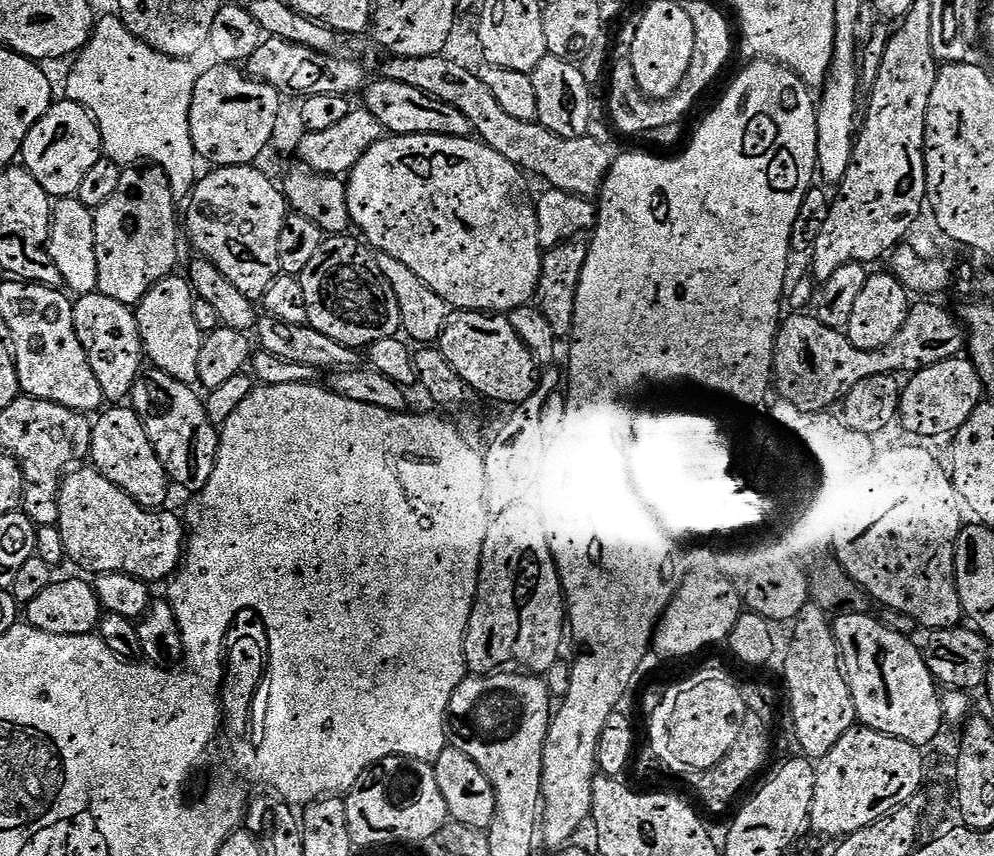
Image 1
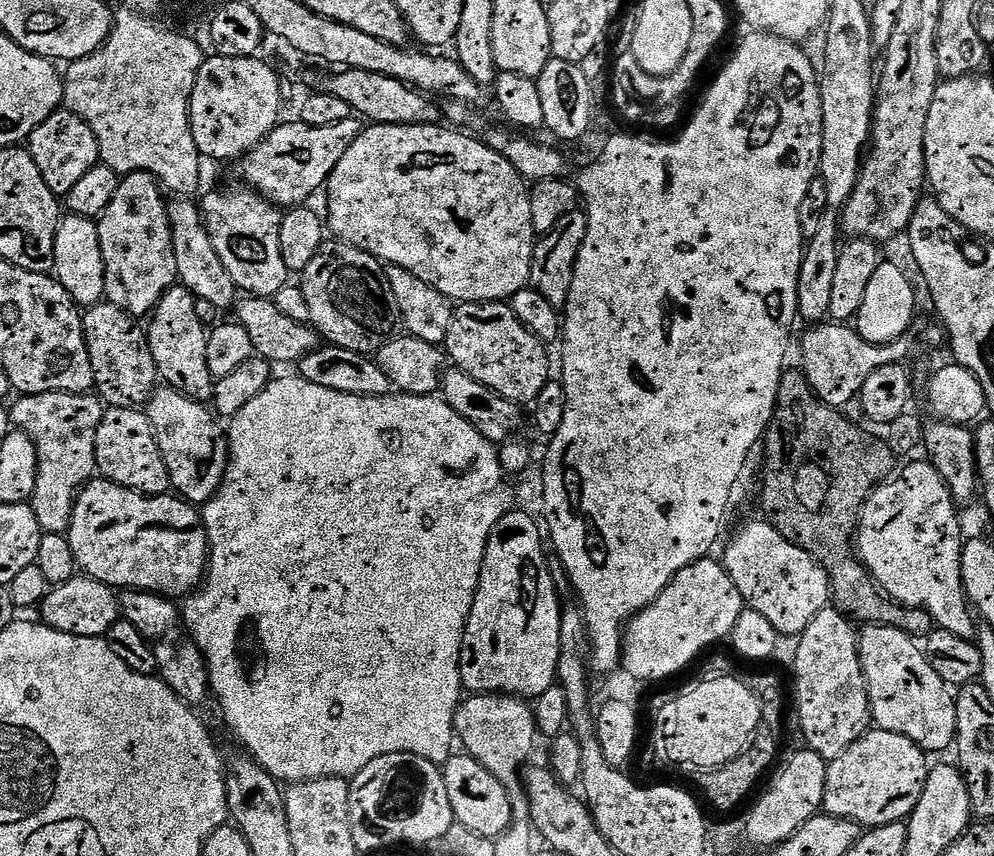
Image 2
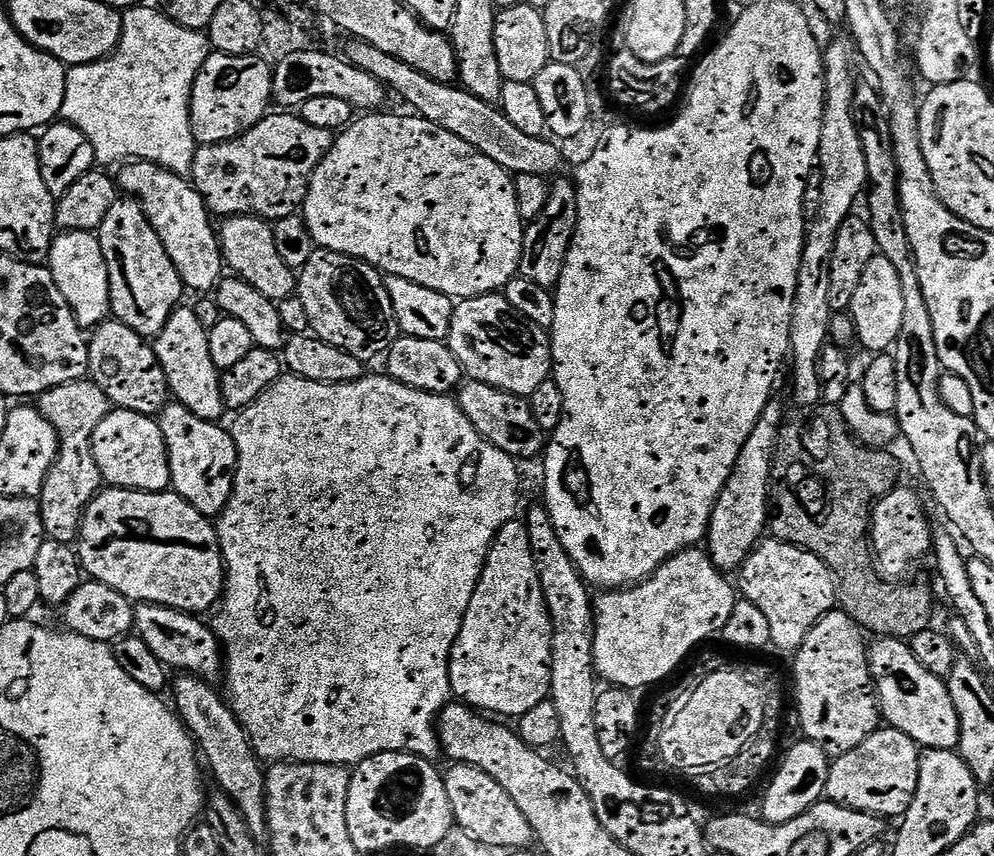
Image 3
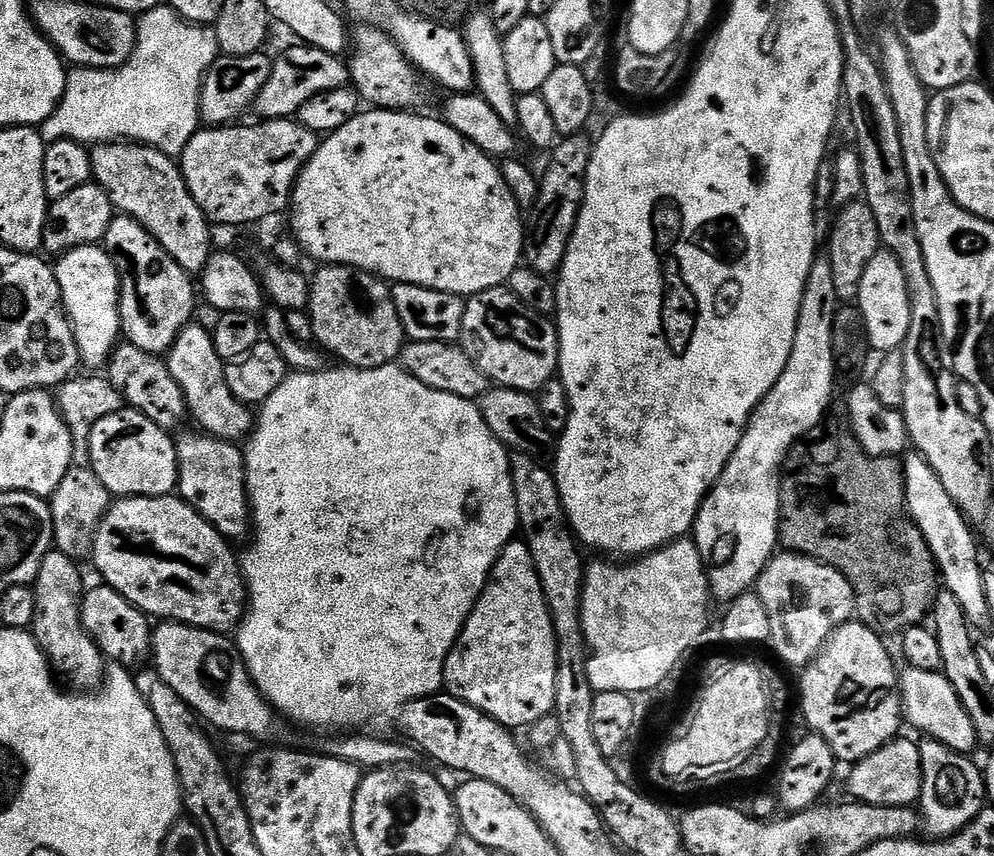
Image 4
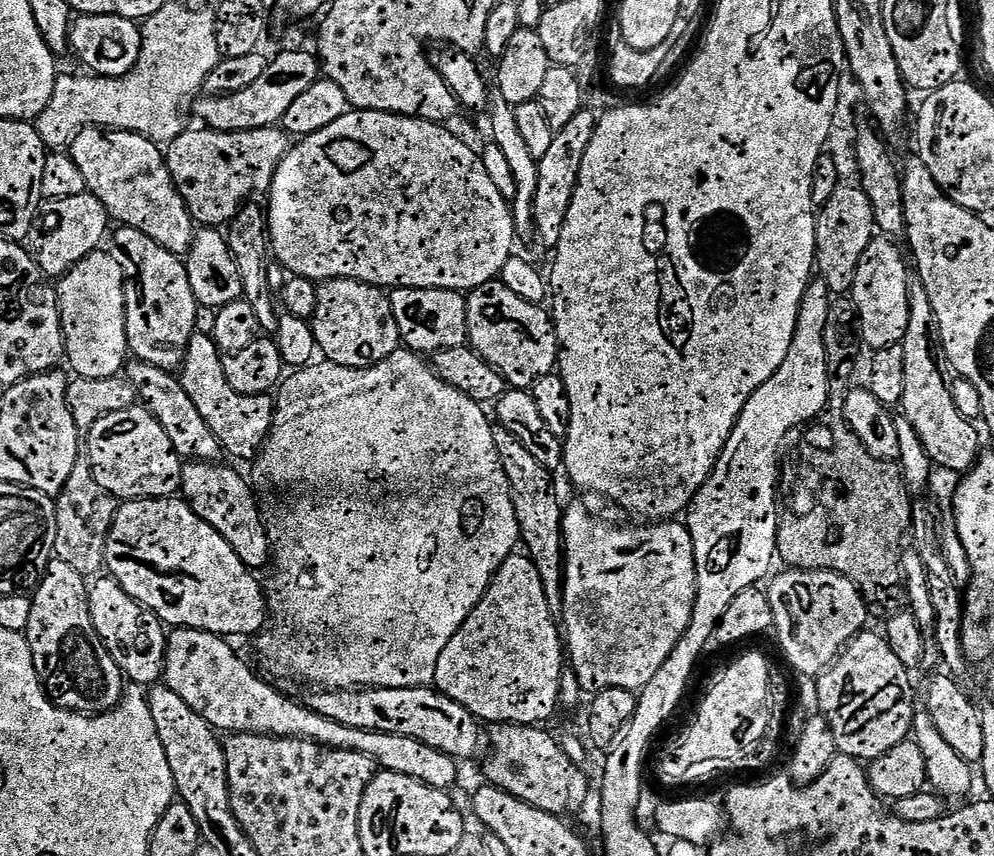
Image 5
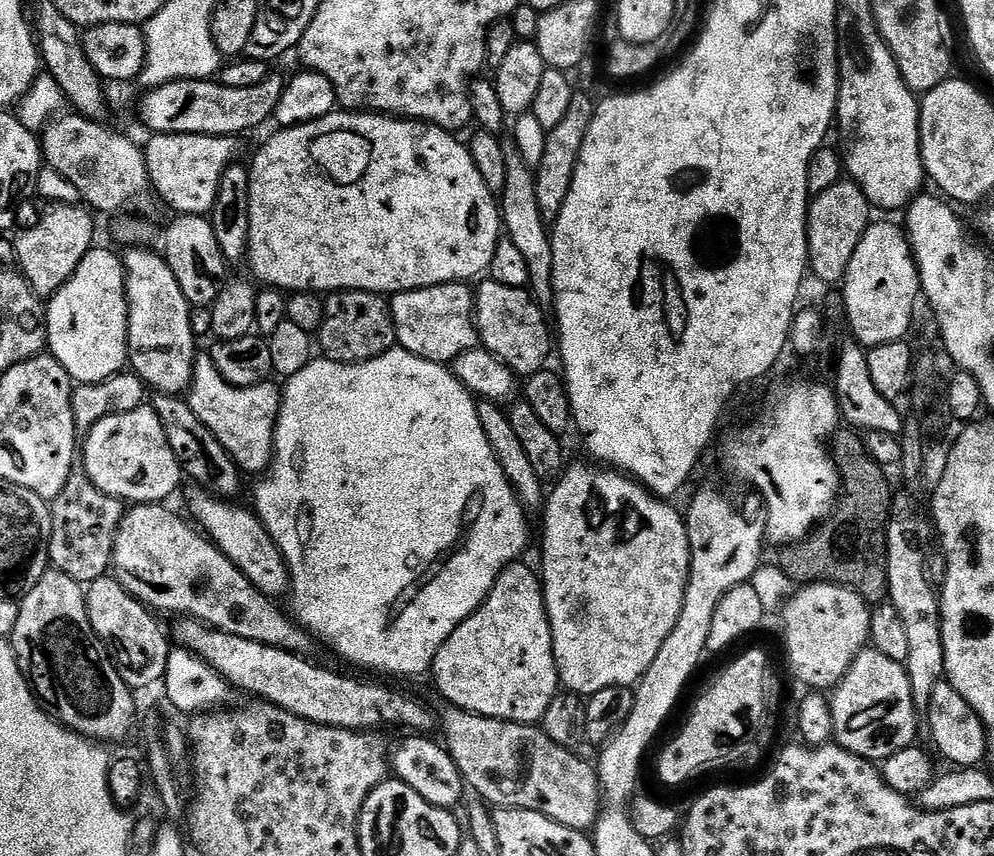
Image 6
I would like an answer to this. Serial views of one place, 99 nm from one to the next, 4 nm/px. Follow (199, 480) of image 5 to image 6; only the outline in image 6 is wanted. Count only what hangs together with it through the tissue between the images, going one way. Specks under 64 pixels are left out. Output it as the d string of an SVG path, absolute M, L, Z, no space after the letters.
M196 486L188 496L188 508L193 516L191 519L203 529L208 539L222 550L222 554L226 554L226 558L230 558L230 562L234 562L234 566L242 570L244 577L264 596L287 597L290 592L290 573L280 547L251 507L243 508L240 504L232 503L236 502L229 502L208 490L203 492L200 486Z

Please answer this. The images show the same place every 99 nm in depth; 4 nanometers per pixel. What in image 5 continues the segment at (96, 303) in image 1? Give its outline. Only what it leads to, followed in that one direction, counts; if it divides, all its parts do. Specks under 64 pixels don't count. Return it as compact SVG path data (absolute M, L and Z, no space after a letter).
M133 359L127 365L126 376L136 389L139 403L162 426L162 430L166 430L166 438L170 438L174 450L181 458L188 462L205 464L214 464L221 459L222 449L218 438L214 438L214 434L198 414L198 408L194 406L194 402L190 402L184 385L171 371Z

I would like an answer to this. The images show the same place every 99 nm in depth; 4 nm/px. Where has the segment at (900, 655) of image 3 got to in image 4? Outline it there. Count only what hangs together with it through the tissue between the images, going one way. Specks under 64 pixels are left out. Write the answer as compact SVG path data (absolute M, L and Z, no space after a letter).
M905 667L898 676L900 689L900 703L902 716L917 728L924 732L925 737L934 739L939 744L945 744L950 750L972 754L978 748L974 724L970 722L970 714L962 706L954 686L944 677L943 671L931 672L930 670L918 670Z

